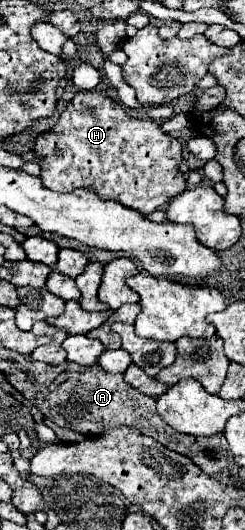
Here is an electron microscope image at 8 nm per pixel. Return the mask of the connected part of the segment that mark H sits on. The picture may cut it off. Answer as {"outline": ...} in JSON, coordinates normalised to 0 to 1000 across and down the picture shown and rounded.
{"outline":[[[318,174],[245,219],[220,249],[147,264],[147,291],[171,313],[171,347],[229,362],[351,355],[416,377],[490,381],[580,404],[669,389],[694,374],[759,358],[759,332],[727,309],[743,275],[718,260],[661,249],[629,226],[580,226],[514,215],[498,196],[441,185],[384,200],[392,181]]]}

